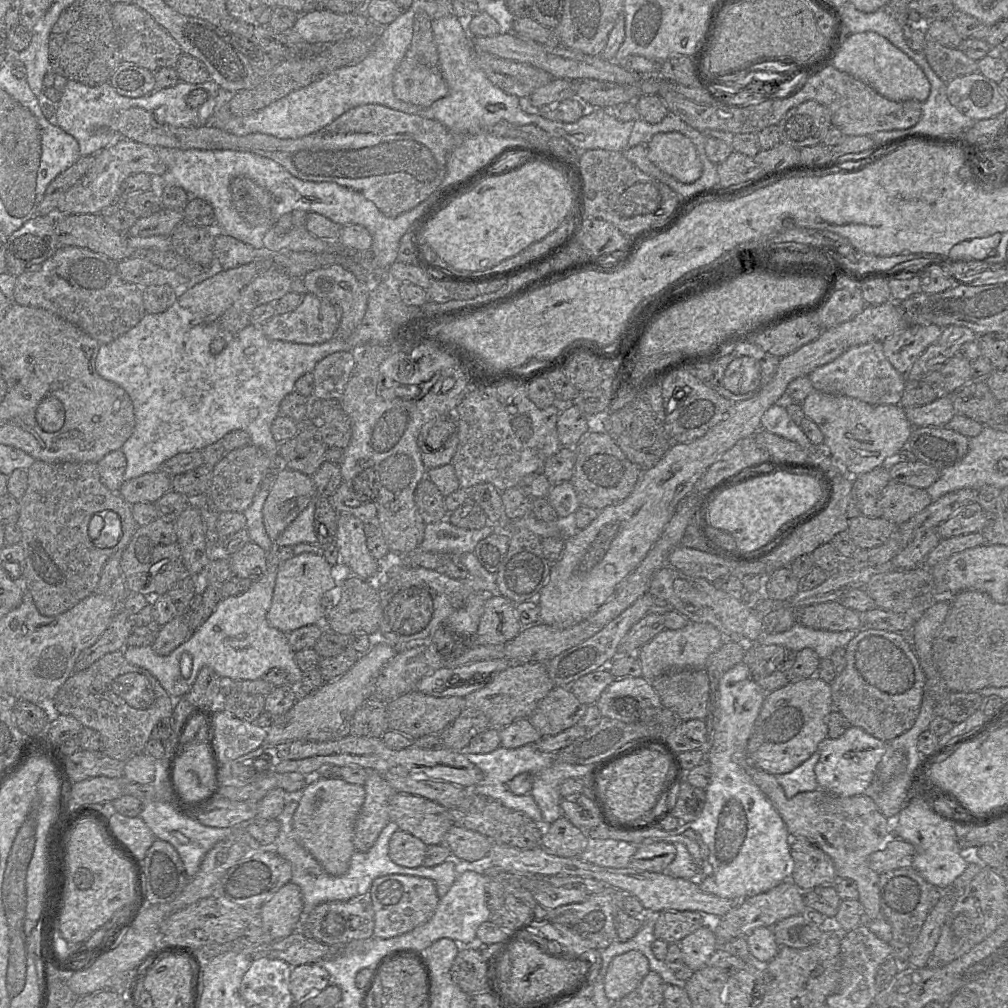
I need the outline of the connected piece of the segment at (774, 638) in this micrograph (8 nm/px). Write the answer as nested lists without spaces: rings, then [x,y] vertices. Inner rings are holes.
[[[795,623],[789,630],[767,634],[763,633],[756,642],[763,645],[780,645],[794,652],[802,649],[813,649],[820,659],[829,658],[838,648],[846,648],[857,635],[858,630],[825,631]]]

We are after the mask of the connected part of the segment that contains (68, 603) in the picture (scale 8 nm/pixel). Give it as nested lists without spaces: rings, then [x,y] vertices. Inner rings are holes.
[[[35,461],[35,463],[27,470],[28,473],[28,487],[24,496],[19,500],[19,516],[17,525],[21,530],[20,545],[24,550],[25,566],[22,578],[22,585],[26,592],[27,597],[35,604],[38,611],[47,617],[57,616],[66,612],[74,607],[80,601],[91,595],[96,591],[100,576],[106,562],[117,552],[123,550],[130,543],[134,533],[139,525],[135,521],[132,513],[132,505],[128,503],[118,492],[112,492],[103,483],[98,470],[97,463],[95,462],[60,462],[60,463],[47,463],[43,461]],[[107,512],[116,512],[121,519],[122,534],[116,546],[112,548],[98,548],[94,545],[94,538],[98,537],[104,527],[104,516]]]

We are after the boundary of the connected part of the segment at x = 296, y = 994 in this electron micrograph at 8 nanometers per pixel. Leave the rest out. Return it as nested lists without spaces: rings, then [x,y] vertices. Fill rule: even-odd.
[[[304,964],[292,967],[290,991],[296,1003],[321,992],[330,985],[330,976],[320,964]]]

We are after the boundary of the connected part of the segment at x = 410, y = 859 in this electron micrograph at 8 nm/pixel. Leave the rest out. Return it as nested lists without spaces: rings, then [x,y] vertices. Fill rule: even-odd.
[[[397,830],[389,841],[389,857],[406,868],[423,866],[427,847],[422,840],[402,830]]]

